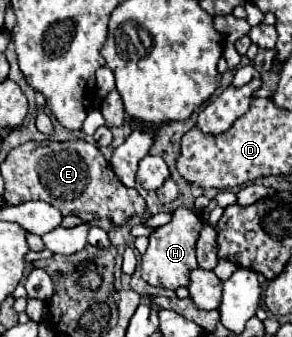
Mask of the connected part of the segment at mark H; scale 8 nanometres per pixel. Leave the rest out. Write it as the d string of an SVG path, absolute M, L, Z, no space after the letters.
M176 209L174 217L168 225L160 227L152 237L148 251L144 253L144 281L154 287L166 287L166 289L178 289L188 285L188 271L196 269L196 239L202 231L202 219L192 213L190 209Z

